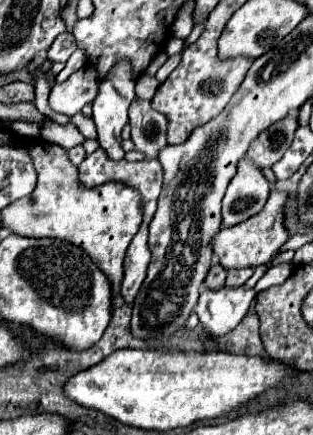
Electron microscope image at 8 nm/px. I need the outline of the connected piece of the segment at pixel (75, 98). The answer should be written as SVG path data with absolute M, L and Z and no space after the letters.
M87 64L81 70L73 72L65 82L55 84L51 88L49 106L55 112L63 112L67 116L73 116L85 104L91 104L95 100L97 92L99 92L97 70L91 64Z

